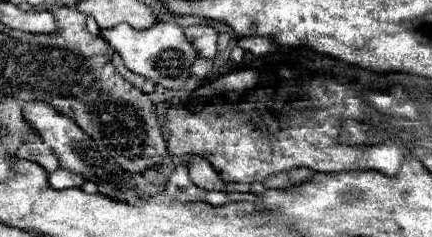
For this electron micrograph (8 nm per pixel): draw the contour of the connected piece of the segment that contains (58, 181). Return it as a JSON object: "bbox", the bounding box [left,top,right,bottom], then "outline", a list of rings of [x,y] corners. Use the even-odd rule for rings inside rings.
{"bbox":[48,169,86,189],"outline":[[[58,169],[58,171],[52,171],[48,175],[50,179],[50,185],[54,189],[68,189],[68,187],[80,187],[86,179],[84,177],[78,177],[76,173],[70,173],[70,171],[64,171],[64,169]]]}

